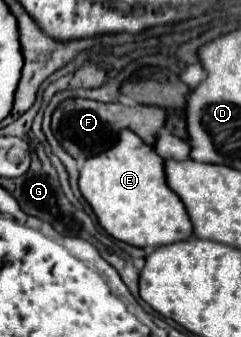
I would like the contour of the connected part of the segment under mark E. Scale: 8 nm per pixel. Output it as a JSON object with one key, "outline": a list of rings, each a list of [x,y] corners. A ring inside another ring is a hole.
{"outline":[[[123,130],[119,132],[119,140],[109,150],[91,156],[85,160],[81,172],[79,172],[79,190],[83,198],[93,208],[99,224],[117,240],[127,242],[137,248],[159,248],[171,242],[189,240],[193,236],[193,226],[187,216],[187,210],[179,196],[167,186],[165,182],[165,170],[163,160],[157,156],[157,152],[145,144],[135,132]]]}

